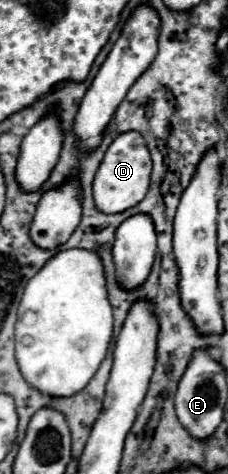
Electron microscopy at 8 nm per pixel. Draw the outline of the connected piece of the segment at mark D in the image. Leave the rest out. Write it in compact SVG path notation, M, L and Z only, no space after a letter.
M135 131L119 135L111 143L111 147L107 149L107 153L105 153L105 157L99 165L99 171L93 179L95 207L101 213L107 213L107 215L123 213L123 211L135 207L147 195L149 177L151 177L151 155L147 151L147 145L145 145L143 137Z

